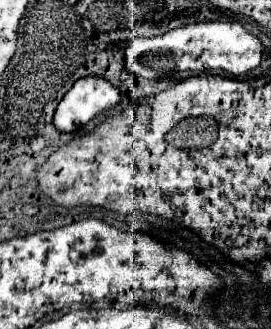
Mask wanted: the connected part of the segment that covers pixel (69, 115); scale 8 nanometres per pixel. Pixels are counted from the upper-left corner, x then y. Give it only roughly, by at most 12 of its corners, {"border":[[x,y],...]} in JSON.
{"border":[[96,75],[82,77],[58,103],[54,125],[84,127],[118,103],[120,93]]}

